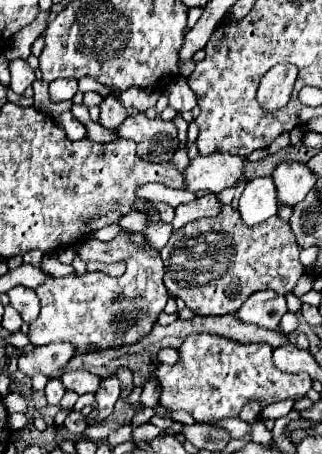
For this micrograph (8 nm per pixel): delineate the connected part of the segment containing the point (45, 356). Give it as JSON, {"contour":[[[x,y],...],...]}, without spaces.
{"contour":[[[49,343],[35,347],[31,353],[23,353],[19,357],[19,371],[33,377],[35,373],[43,373],[51,379],[53,373],[63,371],[69,359],[75,355],[75,347],[71,343]]]}

